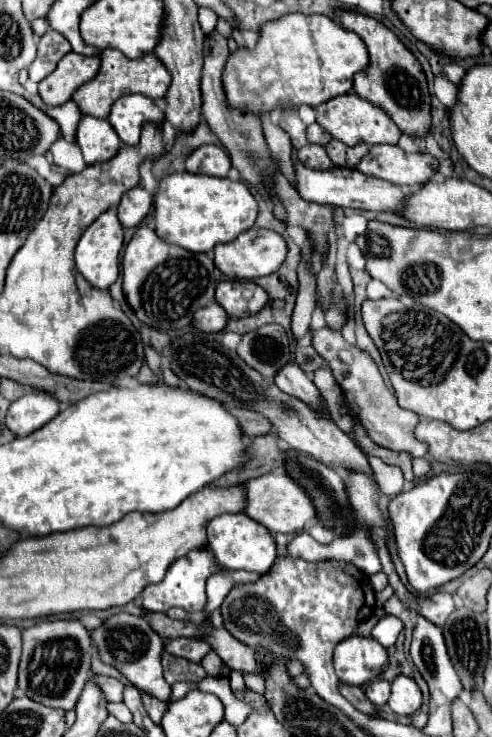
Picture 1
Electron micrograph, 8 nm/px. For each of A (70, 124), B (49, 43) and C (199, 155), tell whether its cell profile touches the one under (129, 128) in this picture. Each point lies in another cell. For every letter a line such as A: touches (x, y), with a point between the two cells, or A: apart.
A: apart
B: apart
C: apart

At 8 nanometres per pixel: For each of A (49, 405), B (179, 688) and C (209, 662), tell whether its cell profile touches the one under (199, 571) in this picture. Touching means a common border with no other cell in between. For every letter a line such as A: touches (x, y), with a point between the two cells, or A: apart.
A: apart
B: apart
C: apart

